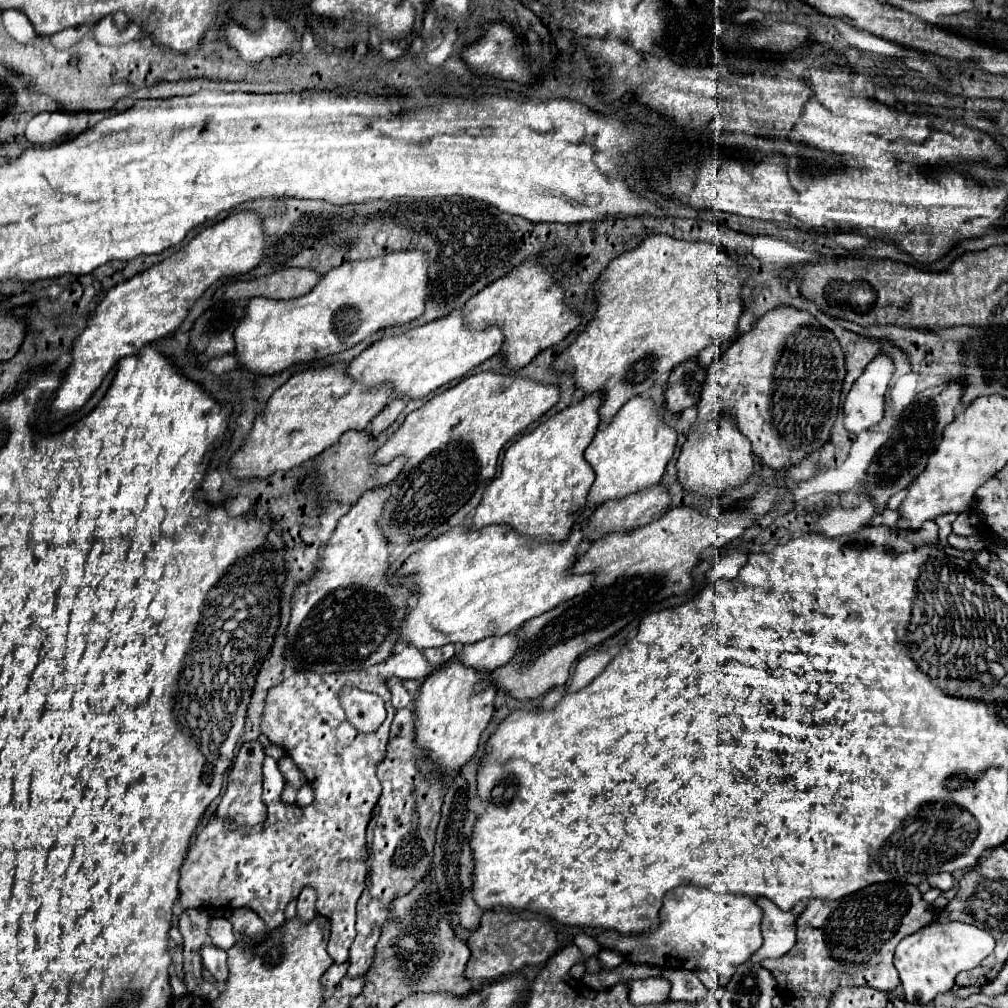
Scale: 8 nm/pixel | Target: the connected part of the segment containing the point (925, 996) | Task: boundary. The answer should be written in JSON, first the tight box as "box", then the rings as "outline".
{"box":[895,922,995,1004],"outline":[[[931,922],[919,932],[903,938],[895,950],[895,966],[899,970],[901,986],[909,1004],[929,1004],[941,992],[949,992],[955,976],[961,970],[975,968],[995,948],[989,932],[963,922]]]}

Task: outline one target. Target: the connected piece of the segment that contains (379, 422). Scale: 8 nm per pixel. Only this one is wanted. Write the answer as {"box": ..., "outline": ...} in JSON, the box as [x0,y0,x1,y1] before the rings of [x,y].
{"box":[369,400,405,436],"outline":[[[391,400],[391,402],[373,418],[373,422],[371,422],[371,426],[369,426],[369,434],[371,434],[371,436],[379,436],[381,432],[385,432],[385,430],[395,422],[395,418],[401,414],[403,408],[405,408],[405,402],[401,402],[401,400]]]}

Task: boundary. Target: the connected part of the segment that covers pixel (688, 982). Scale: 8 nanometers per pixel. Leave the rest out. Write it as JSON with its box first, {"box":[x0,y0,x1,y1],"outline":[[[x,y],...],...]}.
{"box":[661,970,707,1002],"outline":[[[663,970],[661,976],[671,982],[669,1000],[693,1002],[693,1000],[703,1000],[707,996],[707,988],[689,970]]]}

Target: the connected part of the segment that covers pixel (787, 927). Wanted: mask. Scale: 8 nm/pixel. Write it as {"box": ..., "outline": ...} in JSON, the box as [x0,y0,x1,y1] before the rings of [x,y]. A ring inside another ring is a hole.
{"box":[751,898,795,964],"outline":[[[757,898],[757,906],[763,910],[761,918],[761,934],[763,944],[751,956],[751,962],[759,964],[765,958],[781,958],[795,944],[795,916],[793,912],[783,912],[773,906],[767,898]]]}

